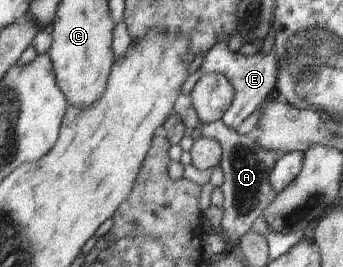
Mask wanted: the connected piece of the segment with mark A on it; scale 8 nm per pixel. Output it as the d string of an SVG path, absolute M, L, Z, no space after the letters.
M179 94L175 106L173 106L173 111L181 118L181 122L185 124L188 130L192 131L199 126L202 130L200 136L210 137L221 145L222 158L219 164L224 172L224 181L220 187L224 201L220 234L223 234L230 247L233 247L234 243L251 230L255 220L262 217L263 212L275 196L268 178L277 162L275 152L261 148L255 136L239 135L236 130L227 128L221 119L213 123L201 124L197 112L193 108L190 94Z

